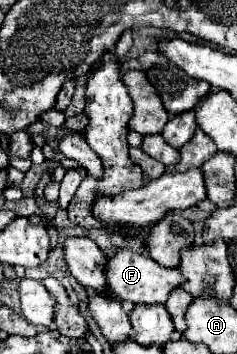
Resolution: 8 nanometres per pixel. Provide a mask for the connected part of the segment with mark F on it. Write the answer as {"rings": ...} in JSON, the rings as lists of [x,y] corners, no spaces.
{"rings":[[[118,249],[116,251],[116,255],[108,261],[106,279],[108,279],[110,291],[120,301],[130,301],[134,305],[138,305],[138,303],[164,305],[168,295],[170,295],[170,291],[174,291],[174,289],[178,289],[182,285],[180,269],[166,269],[166,267],[158,265],[152,257],[132,253],[130,249]]]}

